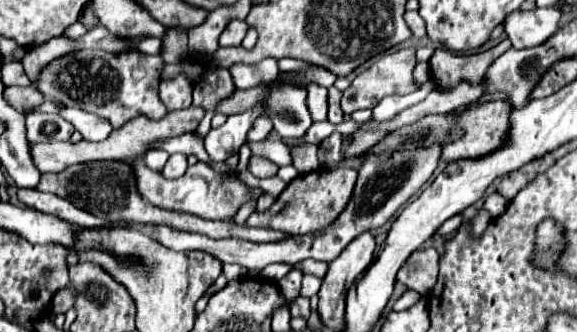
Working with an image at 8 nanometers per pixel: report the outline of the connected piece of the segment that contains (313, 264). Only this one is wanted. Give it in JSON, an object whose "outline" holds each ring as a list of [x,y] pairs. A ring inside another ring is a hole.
{"outline":[[[303,261],[303,263],[297,263],[295,265],[297,269],[305,269],[307,273],[323,279],[325,273],[327,273],[327,263],[321,263],[321,261]]]}

